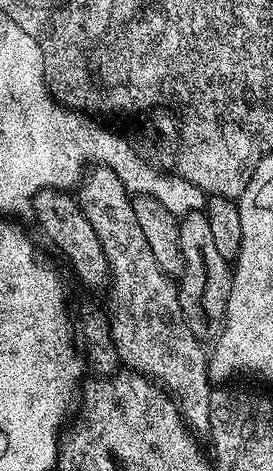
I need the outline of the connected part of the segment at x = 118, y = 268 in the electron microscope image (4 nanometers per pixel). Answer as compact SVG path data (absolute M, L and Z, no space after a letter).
M100 165L91 168L83 176L76 189L76 200L88 219L88 223L92 225L92 231L96 233L96 239L100 241L100 247L103 248L110 268L108 316L119 362L127 370L142 373L150 380L158 382L174 398L182 420L191 430L209 430L208 403L210 402L212 382L208 368L208 353L203 342L199 341L196 335L192 335L192 327L188 327L188 323L184 319L175 278L160 271L160 263L156 263L156 259L152 256L152 250L148 248L148 242L140 232L140 223L136 223L136 211L131 194L126 192L120 178L107 165Z

